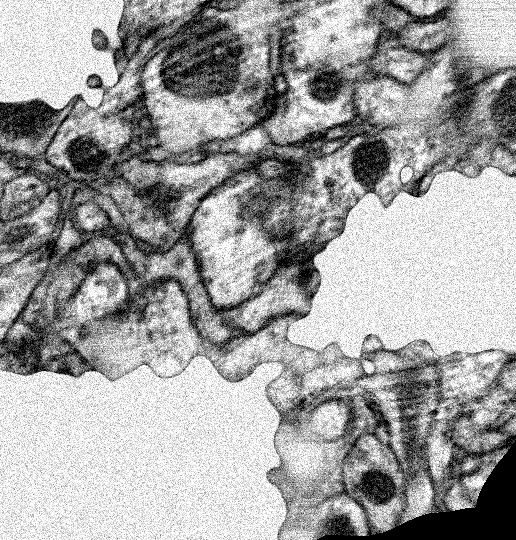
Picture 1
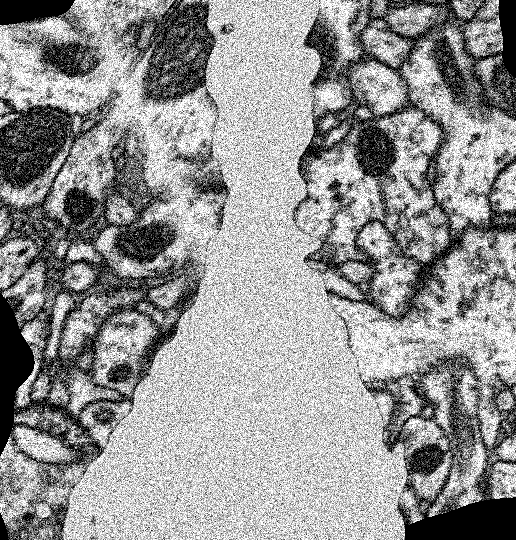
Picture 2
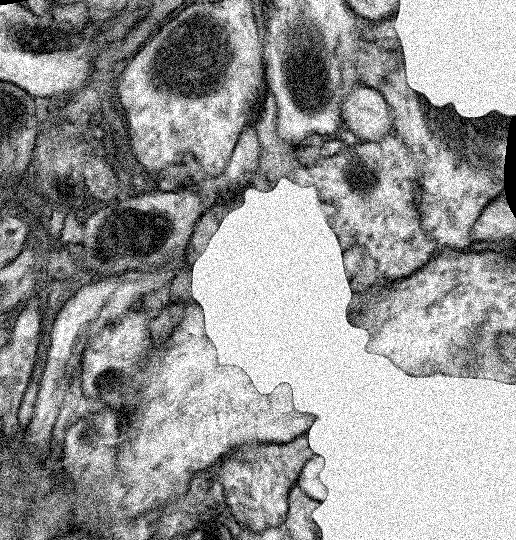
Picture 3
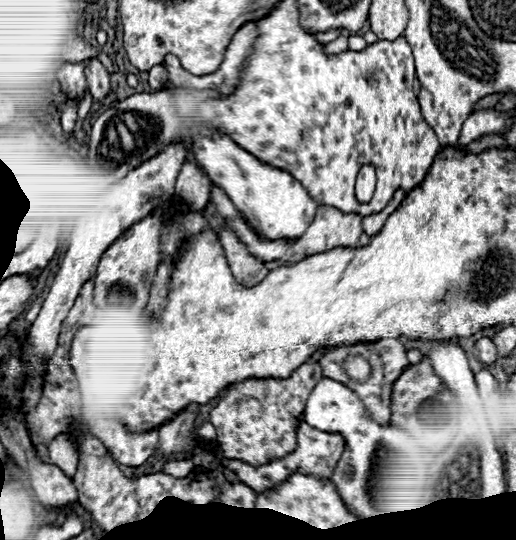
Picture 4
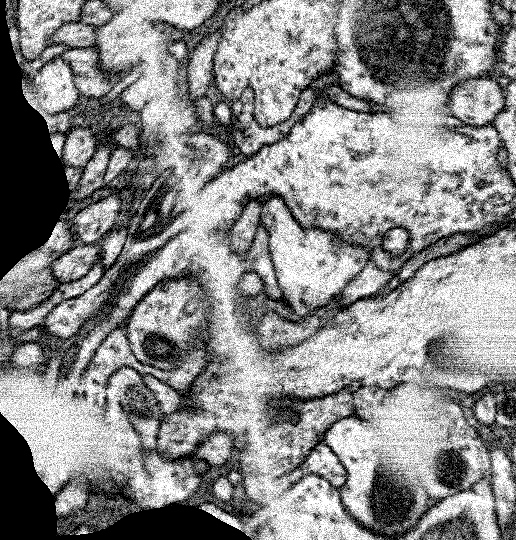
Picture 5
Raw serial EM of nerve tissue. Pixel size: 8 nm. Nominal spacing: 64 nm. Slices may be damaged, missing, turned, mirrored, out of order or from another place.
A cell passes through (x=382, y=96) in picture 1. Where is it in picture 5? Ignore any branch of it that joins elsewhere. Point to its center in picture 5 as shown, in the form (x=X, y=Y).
(x=479, y=100)

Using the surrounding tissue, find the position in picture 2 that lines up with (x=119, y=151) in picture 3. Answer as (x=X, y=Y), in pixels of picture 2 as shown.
(x=126, y=172)

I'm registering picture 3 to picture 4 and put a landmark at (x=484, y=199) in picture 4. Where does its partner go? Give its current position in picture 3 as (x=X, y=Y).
(x=476, y=288)

